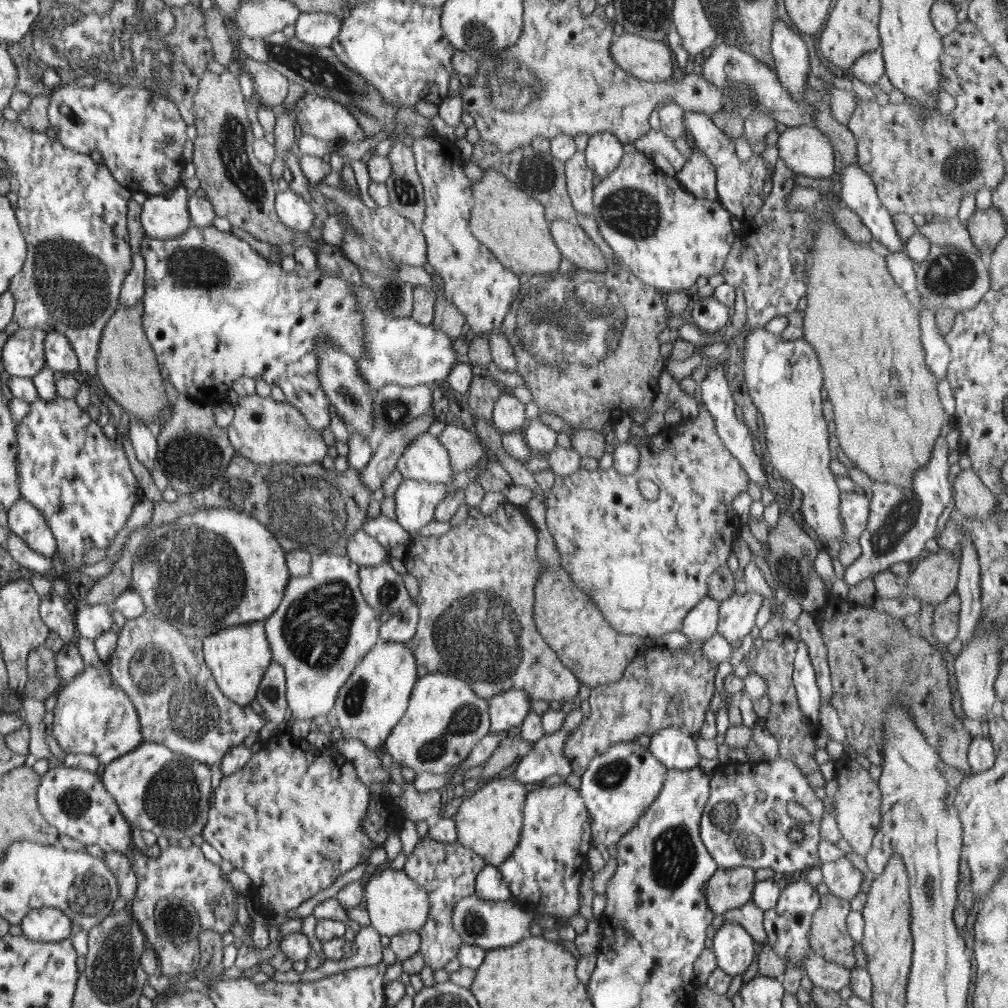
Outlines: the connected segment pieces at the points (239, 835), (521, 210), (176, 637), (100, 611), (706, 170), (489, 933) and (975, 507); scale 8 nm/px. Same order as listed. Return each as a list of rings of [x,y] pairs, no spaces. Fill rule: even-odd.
[[[269,733],[263,740],[263,747],[256,754],[252,754],[252,759],[238,773],[233,773],[229,777],[220,780],[218,788],[212,794],[212,809],[210,810],[210,820],[205,826],[202,836],[206,842],[209,842],[218,852],[223,860],[231,862],[236,869],[243,870],[252,880],[249,893],[258,899],[266,908],[270,908],[276,914],[290,912],[293,908],[298,908],[304,900],[312,898],[314,894],[322,892],[324,888],[332,886],[336,878],[343,876],[348,870],[358,866],[364,858],[368,859],[370,850],[372,850],[372,841],[366,831],[361,827],[365,821],[366,814],[369,813],[369,801],[371,793],[368,787],[359,780],[353,762],[340,755],[338,750],[331,744],[327,749],[320,750],[305,738],[294,738],[293,736],[279,737],[276,733]]]
[[[483,169],[480,180],[474,181],[472,233],[502,264],[515,274],[532,277],[541,273],[555,273],[564,260],[557,243],[552,240],[548,222],[544,220],[544,205],[516,186],[505,174],[494,169]]]
[[[150,612],[127,619],[117,636],[116,648],[106,664],[114,680],[123,687],[136,707],[145,742],[162,743],[188,758],[213,766],[218,762],[221,764],[230,749],[242,745],[246,736],[260,732],[264,726],[262,716],[258,716],[252,708],[234,704],[222,694],[205,663],[203,638],[184,634],[178,627],[156,618]]]
[[[78,604],[77,607],[78,630],[80,630],[86,638],[94,640],[112,628],[112,619],[110,618],[110,611],[108,611],[108,609],[109,607],[114,608],[114,606],[106,606],[104,604]]]
[[[694,148],[690,159],[684,163],[683,169],[676,173],[675,177],[681,178],[683,185],[692,194],[712,201],[718,200],[715,166],[701,150]]]
[[[473,894],[461,898],[452,909],[453,929],[461,941],[481,946],[487,951],[516,945],[517,942],[531,936],[528,924],[532,922],[532,918],[534,918],[533,913],[525,911],[518,904],[512,906],[510,900],[489,901]]]
[[[974,468],[961,470],[952,482],[954,508],[964,518],[983,521],[997,508],[996,495],[980,480]]]

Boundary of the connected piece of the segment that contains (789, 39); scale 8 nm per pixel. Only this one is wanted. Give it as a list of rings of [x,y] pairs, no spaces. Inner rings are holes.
[[[776,17],[771,34],[771,49],[777,76],[791,99],[800,102],[805,91],[805,80],[810,74],[810,59],[804,40]]]

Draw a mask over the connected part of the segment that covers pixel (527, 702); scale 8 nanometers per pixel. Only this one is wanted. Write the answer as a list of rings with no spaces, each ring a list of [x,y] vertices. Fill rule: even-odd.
[[[510,689],[504,693],[494,695],[490,699],[490,719],[492,719],[490,733],[507,732],[510,728],[514,728],[514,726],[521,726],[529,712],[535,707],[541,708],[542,706],[536,704],[525,690]]]

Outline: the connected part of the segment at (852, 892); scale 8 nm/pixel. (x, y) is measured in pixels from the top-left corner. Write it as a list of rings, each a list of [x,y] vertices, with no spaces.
[[[846,857],[826,864],[820,863],[820,868],[824,875],[823,882],[832,895],[850,901],[861,892],[863,874]]]

